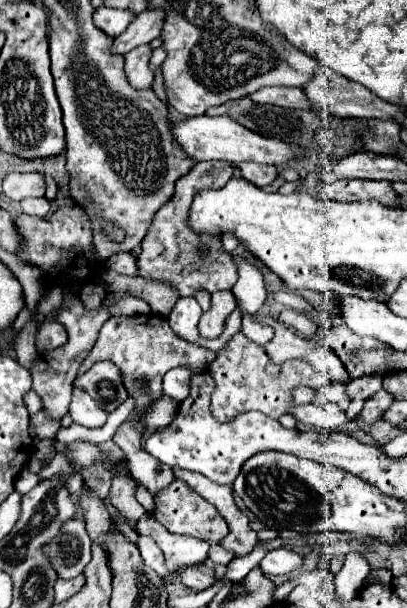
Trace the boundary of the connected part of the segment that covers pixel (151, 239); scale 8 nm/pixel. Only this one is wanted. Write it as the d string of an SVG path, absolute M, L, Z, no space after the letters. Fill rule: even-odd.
M198 162L198 164L194 164L194 168L188 174L184 174L176 182L174 196L156 212L150 230L148 230L146 238L142 240L142 250L138 254L138 274L140 276L152 278L152 280L166 280L166 282L174 284L178 288L180 296L192 296L194 290L198 290L198 288L204 288L208 292L232 290L232 286L238 282L238 268L236 268L232 256L222 252L220 238L218 236L208 236L204 240L204 236L196 236L188 228L188 208L192 204L192 196L200 190L206 190L206 188L222 188L232 176L234 176L234 166L228 164L228 162Z

